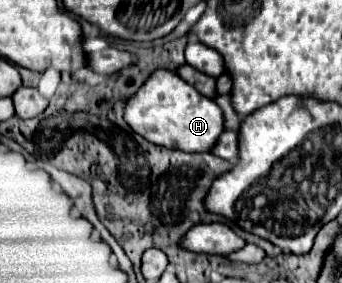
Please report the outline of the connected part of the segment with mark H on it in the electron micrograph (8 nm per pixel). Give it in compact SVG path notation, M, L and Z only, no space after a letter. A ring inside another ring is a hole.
M155 69L145 79L139 91L127 99L123 119L147 141L187 153L209 153L223 133L223 115L213 99L199 95L195 87L185 83L175 71L169 69Z

